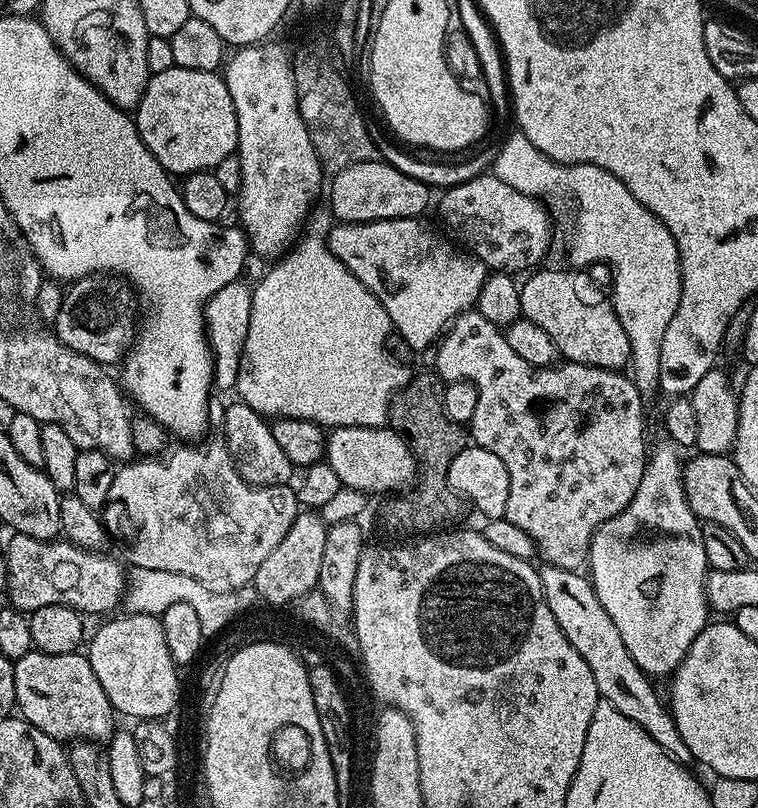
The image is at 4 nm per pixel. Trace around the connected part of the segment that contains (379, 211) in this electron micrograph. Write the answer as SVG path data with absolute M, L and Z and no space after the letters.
M381 159L346 166L346 170L335 173L331 180L332 189L328 192L328 200L332 203L332 212L337 216L337 221L346 224L411 220L423 217L423 212L428 208L429 185L418 182L418 178L410 178L410 174L402 174L402 170L394 170L394 166Z

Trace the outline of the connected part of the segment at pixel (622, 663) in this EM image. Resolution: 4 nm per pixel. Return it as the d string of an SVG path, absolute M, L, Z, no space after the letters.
M545 563L539 569L542 582L542 594L546 598L546 606L550 606L550 614L554 614L554 622L562 626L562 634L582 654L582 662L590 666L590 674L594 674L594 682L600 691L600 699L605 704L614 706L618 714L626 714L630 722L642 726L662 750L672 760L688 766L693 763L690 746L686 746L682 734L678 734L678 726L672 717L672 709L667 703L660 701L656 688L650 677L630 658L630 650L626 650L626 642L622 642L622 634L618 634L618 626L614 626L610 614L602 610L602 602L598 602L598 594L594 590L591 579L583 571L575 568L563 568Z

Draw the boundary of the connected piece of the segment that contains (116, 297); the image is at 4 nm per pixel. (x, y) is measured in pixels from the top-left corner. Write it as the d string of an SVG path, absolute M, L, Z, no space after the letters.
M115 274L84 276L82 279L75 281L65 291L62 310L54 321L54 334L67 348L78 354L86 354L86 358L97 360L99 364L105 366L119 365L128 355L128 350L132 347L132 341L136 339L138 331L136 306L138 307L137 297L134 295L132 285L127 280Z

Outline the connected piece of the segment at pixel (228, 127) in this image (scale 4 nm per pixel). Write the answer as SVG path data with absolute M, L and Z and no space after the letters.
M174 67L149 75L146 90L136 103L134 119L146 150L176 178L215 170L222 158L236 152L238 118L224 77L216 72Z

